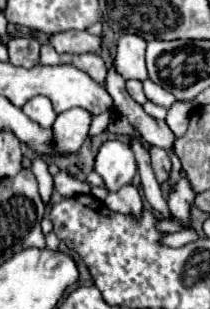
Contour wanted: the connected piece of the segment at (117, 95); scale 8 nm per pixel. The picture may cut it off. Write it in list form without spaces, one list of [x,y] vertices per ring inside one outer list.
[[[115,63],[111,65],[111,69],[107,73],[105,87],[107,87],[107,91],[111,93],[111,97],[115,101],[115,109],[119,109],[119,113],[129,119],[129,123],[139,131],[139,135],[147,143],[157,145],[157,147],[161,147],[165,151],[171,151],[173,149],[173,143],[175,143],[173,131],[167,127],[165,121],[157,121],[157,119],[149,117],[141,109],[141,105],[131,99],[131,95],[125,89],[125,79],[117,73]]]

